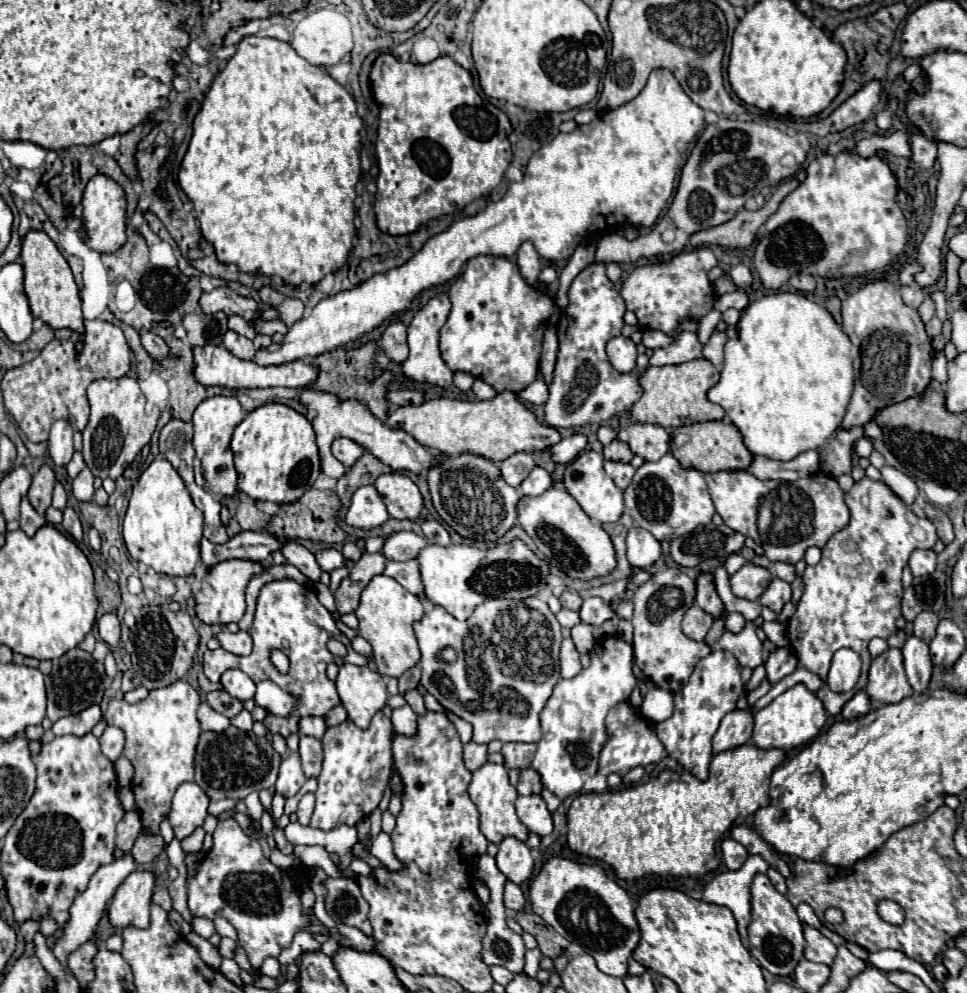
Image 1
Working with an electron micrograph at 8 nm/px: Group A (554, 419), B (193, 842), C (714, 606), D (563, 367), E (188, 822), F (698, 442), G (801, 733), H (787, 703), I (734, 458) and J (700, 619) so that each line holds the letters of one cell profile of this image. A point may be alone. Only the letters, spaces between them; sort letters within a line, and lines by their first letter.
A D
B
C
E
F I
G H
J

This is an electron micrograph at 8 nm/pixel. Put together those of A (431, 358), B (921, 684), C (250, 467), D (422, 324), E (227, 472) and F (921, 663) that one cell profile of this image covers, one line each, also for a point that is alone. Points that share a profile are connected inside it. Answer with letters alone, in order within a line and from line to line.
A D
B F
C
E

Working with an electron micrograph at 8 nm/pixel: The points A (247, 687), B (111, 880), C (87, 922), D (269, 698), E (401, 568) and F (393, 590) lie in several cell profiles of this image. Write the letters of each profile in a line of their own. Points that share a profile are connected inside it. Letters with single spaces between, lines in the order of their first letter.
A
B C
D
E
F

